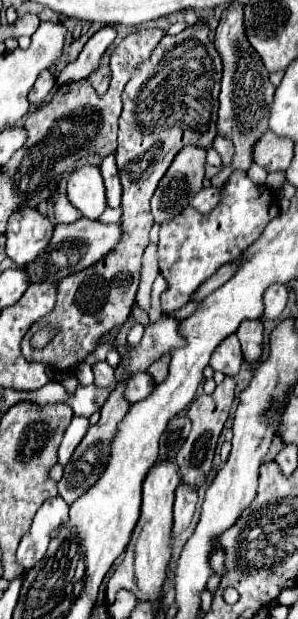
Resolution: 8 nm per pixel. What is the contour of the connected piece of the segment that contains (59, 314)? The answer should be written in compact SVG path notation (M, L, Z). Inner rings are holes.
M193 25L179 35L165 35L151 57L137 67L123 91L119 147L115 155L123 185L123 215L119 221L123 231L121 245L117 245L105 261L97 261L97 265L91 265L81 273L73 273L59 283L53 313L49 313L41 325L33 325L23 337L21 353L29 363L37 361L73 373L77 363L97 347L101 335L127 321L139 289L141 257L149 245L149 229L153 227L149 201L171 161L185 145L193 143L207 147L213 143L217 135L215 123L219 107L219 81L221 57L209 41L207 25ZM43 325L61 325L61 331L45 349L31 349L29 341Z

